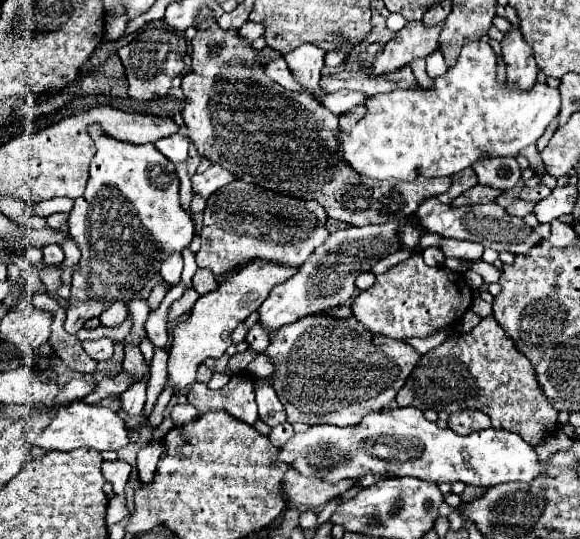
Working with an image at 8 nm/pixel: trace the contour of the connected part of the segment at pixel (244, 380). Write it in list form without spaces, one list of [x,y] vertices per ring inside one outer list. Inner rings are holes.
[[[235,374],[221,390],[209,390],[207,384],[195,382],[187,394],[187,400],[197,408],[199,414],[213,410],[225,410],[241,422],[249,422],[249,400],[253,390],[253,376]]]

